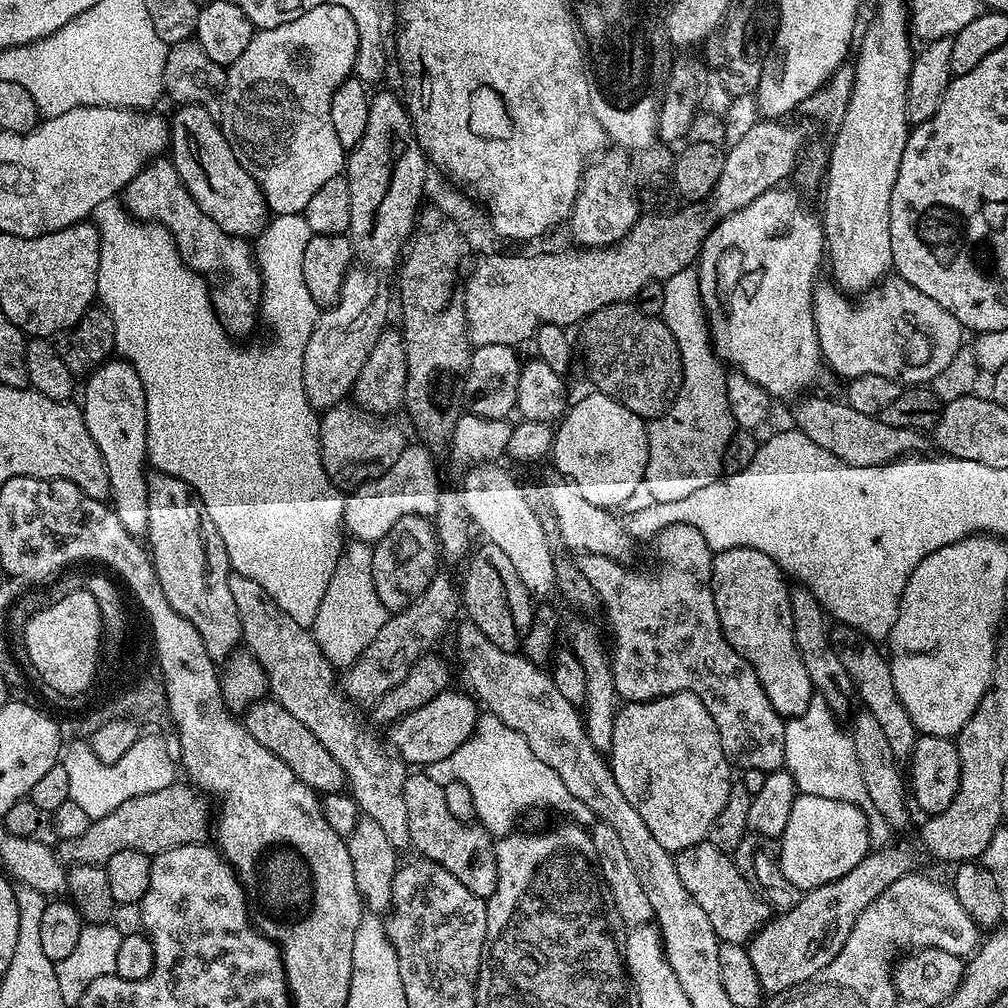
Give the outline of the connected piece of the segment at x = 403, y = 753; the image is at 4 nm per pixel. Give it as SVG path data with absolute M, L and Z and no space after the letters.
M449 690L438 694L438 698L426 702L426 706L418 706L418 710L406 714L391 725L391 747L405 765L427 766L434 762L442 762L442 758L450 758L450 754L454 754L454 750L458 750L474 734L478 719L477 701L467 691L456 691Z

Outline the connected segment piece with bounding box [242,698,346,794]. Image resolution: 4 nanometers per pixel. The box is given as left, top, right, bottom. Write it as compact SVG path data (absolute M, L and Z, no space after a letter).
M265 698L251 704L243 713L242 723L254 742L262 742L270 754L282 758L282 762L286 762L286 766L290 766L290 770L294 770L294 774L298 774L298 778L317 794L345 791L344 771L338 762L334 762L330 750L326 750L326 746L322 746L318 738L314 738L314 734L298 722L298 718L294 718L294 714L290 714L290 710L283 708L276 700Z

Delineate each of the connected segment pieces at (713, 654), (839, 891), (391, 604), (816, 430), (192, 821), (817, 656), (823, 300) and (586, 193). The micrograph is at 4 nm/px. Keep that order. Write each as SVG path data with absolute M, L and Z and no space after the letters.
M677 524L665 531L655 544L656 560L660 563L657 576L627 572L623 563L607 560L604 556L584 554L578 560L582 574L586 574L590 586L594 586L602 612L604 608L608 615L608 624L616 639L616 645L610 648L610 659L612 670L616 673L617 693L628 702L657 700L675 692L694 694L702 706L710 710L710 718L714 718L714 726L718 726L722 750L729 764L740 770L749 768L766 773L781 771L784 768L786 720L776 713L774 706L770 706L770 698L766 698L766 690L762 690L758 674L754 674L750 662L746 662L742 654L733 650L720 628L712 593L712 549L698 534L698 530L685 524Z
M898 844L869 851L862 862L850 870L850 874L842 874L842 878L834 882L807 889L794 910L773 915L768 923L756 931L746 947L765 993L784 994L795 990L798 985L814 978L814 974L826 970L826 966L838 958L842 946L846 946L846 938L850 938L850 930L858 914L862 914L862 910L866 910L866 906L870 906L878 894L894 886L898 878L913 871L912 856L907 846Z
M407 516L402 518L386 534L377 540L372 549L372 573L378 598L389 610L409 608L430 586L438 574L438 541L433 521L427 516Z
M813 394L803 395L792 410L793 424L815 445L834 454L839 460L854 466L888 464L905 455L918 454L927 448L927 437L914 430L888 426L879 417L859 413L847 404L847 401L832 400Z
M177 782L166 790L130 798L130 802L124 802L122 806L118 806L118 810L93 820L83 834L78 834L78 838L60 840L58 855L68 866L103 866L111 856L122 850L138 850L153 857L178 846L205 843L210 836L210 816L208 820L208 804L203 799L207 800L188 782Z
M793 587L788 597L794 618L794 642L798 646L798 654L802 654L802 662L806 665L806 674L810 674L813 689L828 703L837 718L844 718L844 715L847 717L853 711L852 700L854 704L852 679L850 674L846 674L846 666L842 666L838 654L832 648L830 624L826 619L826 613L809 588Z
M895 274L885 276L861 299L865 300L860 305L851 304L848 301L851 299L835 283L827 283L817 283L816 293L812 296L814 326L823 363L827 367L829 364L843 378L853 380L862 374L882 374L882 378L890 378L901 386L924 386L942 374L942 369L954 354L958 354L963 341L960 339L966 336L965 329L960 327L950 310L942 310L934 298L926 298L922 290L914 290L914 286L902 277Z
M627 147L618 148L585 169L580 192L576 195L572 215L568 220L569 225L572 224L572 232L577 242L580 243L577 245L581 247L611 247L633 228L634 222L641 215L642 210L639 210L634 200L634 188L629 184L633 175L631 153Z

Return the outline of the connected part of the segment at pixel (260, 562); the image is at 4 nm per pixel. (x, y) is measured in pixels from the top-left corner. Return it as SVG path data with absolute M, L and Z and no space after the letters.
M113 198L102 202L96 207L94 223L100 229L100 269L96 294L99 307L105 308L116 327L116 352L128 361L130 367L138 374L146 394L146 446L148 447L148 464L155 471L165 472L167 476L186 482L196 492L202 502L204 512L210 522L218 530L222 542L226 546L228 560L232 564L233 573L253 579L266 590L267 594L286 612L298 625L311 629L314 618L318 618L318 606L322 606L322 597L326 594L326 586L330 586L330 578L334 578L334 566L338 566L338 558L346 543L344 526L345 493L337 488L326 474L322 466L320 453L320 416L317 409L310 406L306 398L306 390L302 382L302 358L306 350L306 342L310 342L310 334L314 334L316 320L322 311L321 305L310 298L310 290L306 290L306 278L302 278L302 258L306 254L306 242L314 235L306 218L302 214L273 215L265 224L254 248L256 262L260 267L260 281L263 291L260 297L262 320L272 324L272 332L276 335L273 348L235 348L220 319L212 309L212 299L208 296L208 286L203 276L197 276L176 248L174 238L161 226L136 219L128 213L119 199Z

